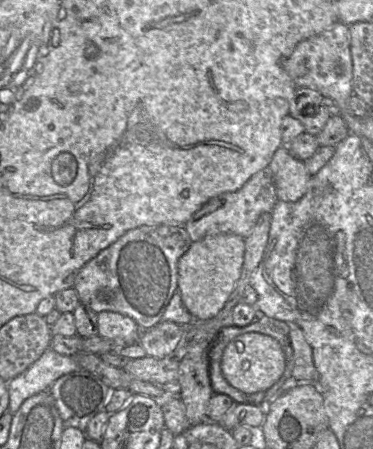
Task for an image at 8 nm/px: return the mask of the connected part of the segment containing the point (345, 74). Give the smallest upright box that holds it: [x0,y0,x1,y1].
[281,20,353,110]

